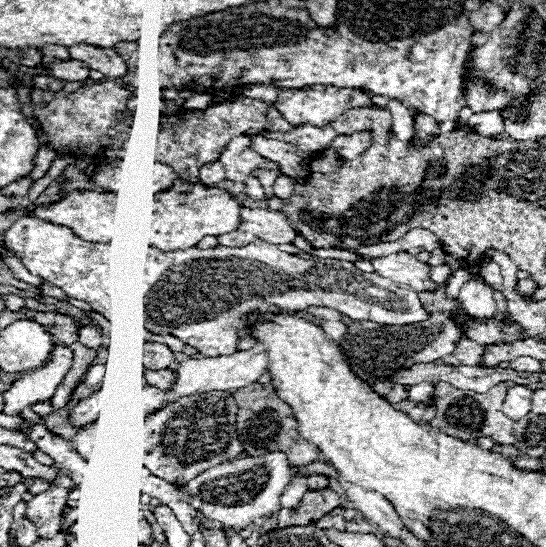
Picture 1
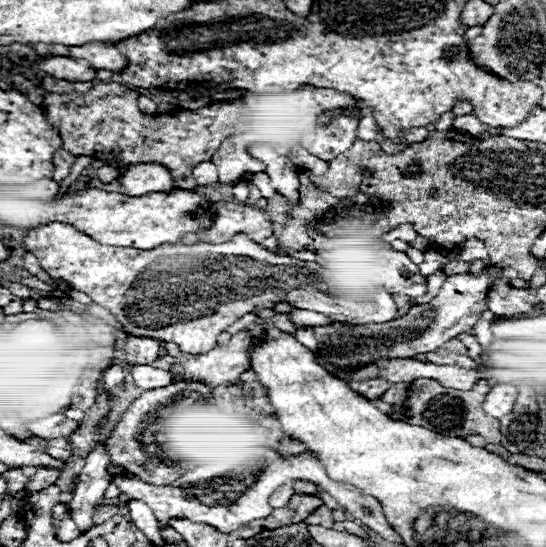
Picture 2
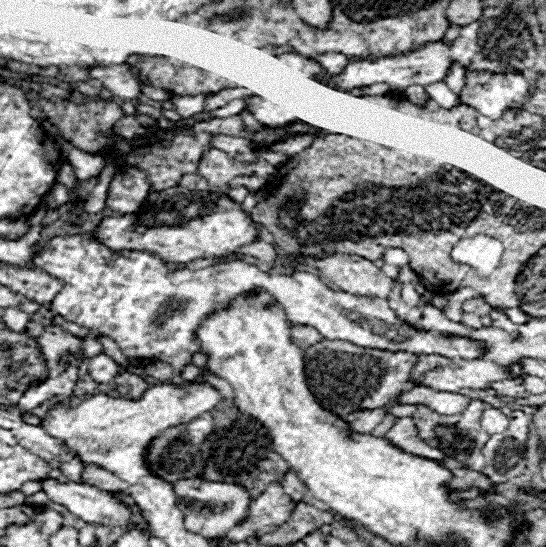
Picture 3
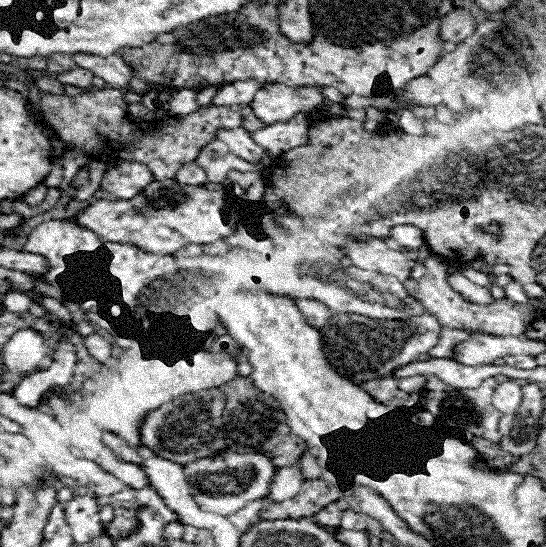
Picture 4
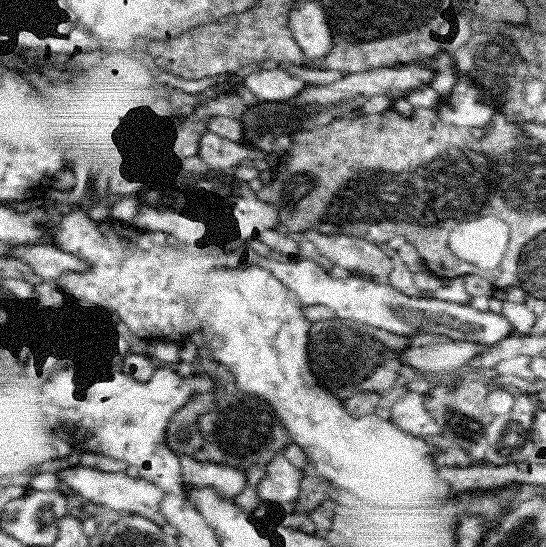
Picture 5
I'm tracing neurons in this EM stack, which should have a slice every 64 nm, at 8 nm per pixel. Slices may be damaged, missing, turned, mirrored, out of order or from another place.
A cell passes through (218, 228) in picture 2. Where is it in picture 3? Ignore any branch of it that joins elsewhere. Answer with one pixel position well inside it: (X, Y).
(261, 250)

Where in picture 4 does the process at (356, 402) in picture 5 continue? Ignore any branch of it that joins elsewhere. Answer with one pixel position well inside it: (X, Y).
(383, 390)

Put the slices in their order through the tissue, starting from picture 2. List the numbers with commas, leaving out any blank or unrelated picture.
2, 1, 4, 3, 5

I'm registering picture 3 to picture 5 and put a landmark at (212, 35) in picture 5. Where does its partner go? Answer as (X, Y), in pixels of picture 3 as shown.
(216, 18)

